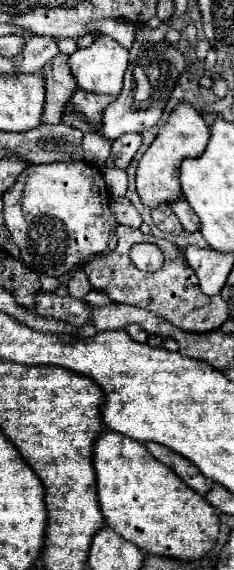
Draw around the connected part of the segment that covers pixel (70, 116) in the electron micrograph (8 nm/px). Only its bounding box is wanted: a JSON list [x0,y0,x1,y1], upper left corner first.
[61,88,115,132]

